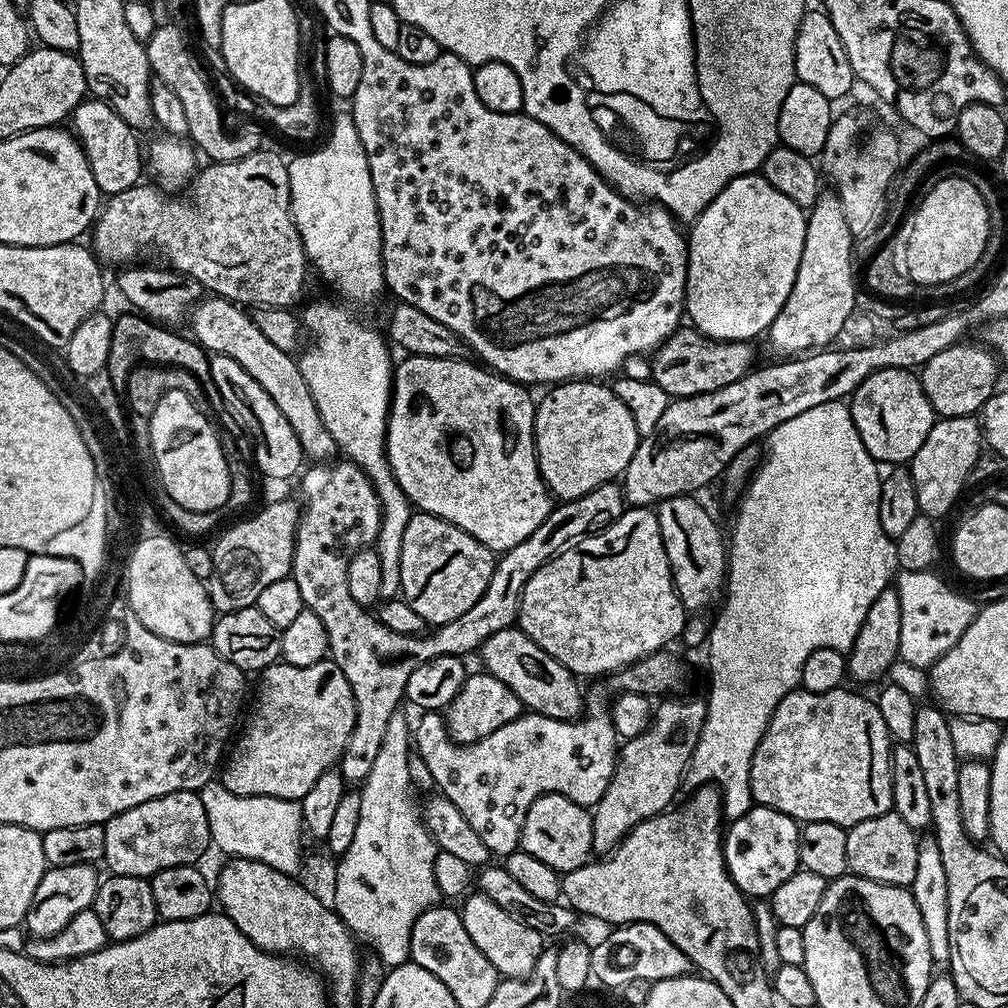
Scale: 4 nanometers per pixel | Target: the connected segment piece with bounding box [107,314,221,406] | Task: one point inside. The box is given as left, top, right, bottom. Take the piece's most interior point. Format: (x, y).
(135, 338)

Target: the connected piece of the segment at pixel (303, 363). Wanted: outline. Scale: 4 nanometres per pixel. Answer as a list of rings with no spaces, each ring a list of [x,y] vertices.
[[[320,300],[302,312],[302,328],[312,335],[312,345],[299,353],[298,363],[302,370],[302,378],[306,378],[306,386],[310,386],[310,394],[314,394],[314,402],[318,402],[318,414],[322,414],[322,422],[326,422],[326,430],[334,434],[336,447],[347,459],[352,460],[366,473],[368,481],[376,487],[376,498],[380,506],[380,533],[376,535],[374,545],[381,563],[381,599],[395,599],[400,592],[400,559],[402,558],[402,534],[406,534],[406,522],[410,522],[414,505],[398,486],[388,461],[388,453],[384,442],[384,434],[388,430],[388,409],[392,407],[392,378],[394,375],[394,359],[388,353],[390,344],[383,335],[380,336],[372,328],[367,328],[356,316],[351,316],[340,304],[327,304]]]

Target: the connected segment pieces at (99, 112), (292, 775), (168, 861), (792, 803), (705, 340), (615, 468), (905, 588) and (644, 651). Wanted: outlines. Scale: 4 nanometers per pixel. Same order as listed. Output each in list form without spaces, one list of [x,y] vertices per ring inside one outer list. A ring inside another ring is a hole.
[[[95,98],[81,100],[72,111],[70,128],[83,146],[94,182],[98,182],[105,197],[117,196],[122,190],[130,190],[141,183],[140,171],[145,171],[146,164],[142,159],[142,148],[140,152],[140,144],[136,141],[137,133],[106,102]]]
[[[330,658],[314,662],[314,666],[290,666],[277,662],[259,673],[258,680],[260,689],[256,692],[256,709],[248,720],[248,729],[244,733],[241,731],[240,741],[238,736],[231,745],[218,779],[230,794],[266,795],[300,802],[318,781],[318,776],[333,767],[348,747],[350,734],[356,725],[356,703],[350,682],[346,682],[346,674],[342,674]]]
[[[175,792],[162,794],[162,798],[150,798],[150,802],[142,802],[142,806],[134,806],[104,824],[104,854],[102,864],[114,876],[143,876],[150,878],[158,870],[166,870],[170,866],[196,864],[199,856],[212,844],[210,823],[207,822],[205,807],[199,792]]]
[[[841,686],[825,692],[807,692],[797,687],[778,702],[750,762],[752,799],[761,808],[773,808],[792,820],[834,822],[850,829],[866,818],[878,818],[893,811],[892,806],[892,749],[894,741],[882,722],[875,699],[867,700]]]
[[[681,326],[651,357],[650,376],[670,398],[713,392],[722,386],[730,386],[730,382],[738,382],[738,378],[752,371],[757,363],[754,345],[746,340],[715,340],[692,326]]]
[[[595,379],[569,380],[547,389],[544,397],[539,397],[536,404],[536,461],[540,467],[540,476],[544,485],[557,501],[582,498],[582,494],[590,494],[598,486],[611,484],[623,477],[630,458],[634,458],[634,450],[640,444],[640,435],[634,426],[634,418],[630,418],[630,410],[618,402],[607,383]]]
[[[897,571],[894,587],[898,602],[902,606],[902,638],[900,639],[899,659],[911,666],[931,669],[932,663],[946,650],[950,650],[966,634],[976,617],[977,605],[972,605],[960,592],[955,592],[944,580],[935,576],[935,571],[906,572]]]
[[[632,506],[622,514],[622,518],[615,520],[608,528],[603,528],[598,533],[581,536],[574,544],[569,544],[562,552],[557,552],[551,560],[546,561],[540,569],[526,582],[526,586],[520,595],[520,614],[518,627],[526,633],[535,644],[542,646],[546,654],[553,656],[563,668],[577,677],[604,676],[615,674],[622,668],[629,668],[631,664],[637,664],[644,656],[667,649],[672,639],[683,633],[686,623],[686,609],[676,593],[676,587],[672,581],[670,562],[666,558],[666,546],[662,542],[662,534],[658,526],[658,518],[653,509],[648,506]]]

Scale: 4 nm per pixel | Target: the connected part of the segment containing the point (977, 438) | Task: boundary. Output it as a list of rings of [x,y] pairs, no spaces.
[[[945,416],[930,426],[926,442],[922,442],[910,462],[914,490],[923,515],[941,518],[955,506],[968,475],[980,460],[980,444],[982,448],[982,424],[976,416]]]

